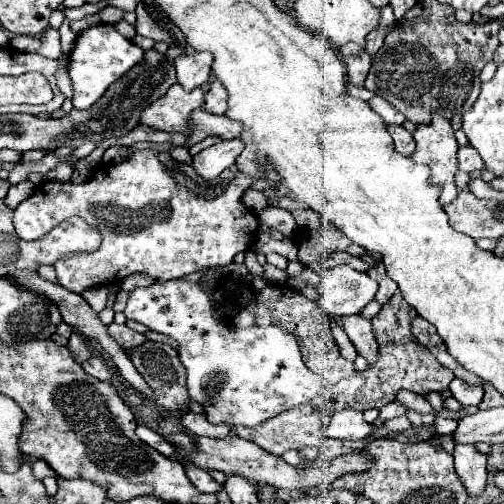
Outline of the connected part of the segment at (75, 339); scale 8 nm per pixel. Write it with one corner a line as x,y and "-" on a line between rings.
73,333
73,335
69,337
67,349
71,351
71,355
73,355
73,359
75,359
77,363
83,363
85,359
91,357
91,351
89,351
85,339
83,339
81,335
77,335
77,333

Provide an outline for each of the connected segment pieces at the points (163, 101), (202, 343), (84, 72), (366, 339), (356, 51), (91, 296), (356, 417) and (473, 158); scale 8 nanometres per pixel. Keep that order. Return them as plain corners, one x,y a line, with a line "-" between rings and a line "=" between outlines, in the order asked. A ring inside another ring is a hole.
175,83
163,97
141,111
141,125
147,125
157,131
167,133
185,133
189,129
189,113
203,105
205,91
193,89
185,91
179,83
=
173,279
167,283
153,283
151,287
139,287
129,295
125,317
147,325
153,331
165,333
179,341
179,359
187,369
187,387
195,403
201,403
205,415
217,425
245,425
257,427
265,419
283,413
291,407
311,401
321,391
321,377
311,373
301,361
297,339
281,331
277,325
269,327
245,327
237,329
229,321
217,321
213,317
213,301
201,291
197,283
=
99,23
99,25
93,25
93,27
81,31
81,35
77,35
73,51
69,53
71,61
67,65
71,83
73,83
73,107
89,109
107,91
107,87
113,81
117,81
137,61
141,61
143,53
145,51
141,47
137,47
131,39
123,37
113,25
=
353,315
343,319
343,329
349,335
351,343
355,345
357,353
363,355
367,359
367,365
371,367
377,361
377,351
379,351
379,345
371,333
371,323
359,315
=
347,43
339,51
341,51
341,61
347,67
349,83
353,83
357,87
363,87
365,77
367,77
369,67
371,67
371,57
357,43
=
105,286
92,287
86,289
81,295
91,308
96,313
99,313
106,306
108,290
=
353,409
333,413
333,415
329,415
329,419
325,419
323,435
331,437
331,439
361,441
361,439
369,437
369,433
371,433
371,423
367,423
363,419
363,413
353,411
=
469,145
469,147
461,147
461,149
459,149
459,169
461,169
461,171
465,171
465,173
485,169
483,159
477,155
477,151
475,151
471,145

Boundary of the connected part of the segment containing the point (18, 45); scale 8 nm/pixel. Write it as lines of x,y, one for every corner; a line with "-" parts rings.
13,37
9,41
11,47
15,47
17,51
25,51
25,53
37,53
39,49
39,39
37,37

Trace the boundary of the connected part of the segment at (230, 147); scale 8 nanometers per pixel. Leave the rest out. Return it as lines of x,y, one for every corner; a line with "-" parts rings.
241,139
221,141
217,145
211,145
199,153
195,153
191,165
203,181
211,181
211,179
219,177
225,169
235,165
235,159
243,147
245,145

